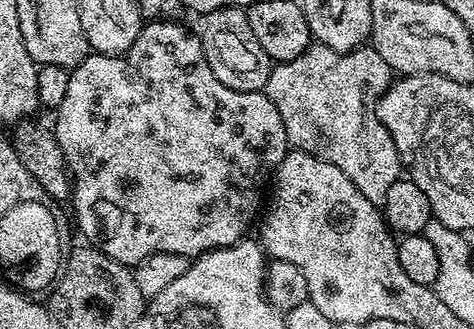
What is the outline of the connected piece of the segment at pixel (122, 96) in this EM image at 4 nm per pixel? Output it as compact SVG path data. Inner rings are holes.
M151 20L143 27L143 31L137 36L137 40L131 45L124 54L120 54L118 58L109 56L108 54L88 53L87 58L81 65L74 67L69 73L69 88L65 91L65 100L61 100L59 109L54 111L55 130L53 129L53 141L61 148L61 152L67 161L67 172L71 179L71 192L69 202L75 205L75 218L79 221L79 230L84 234L86 241L97 247L103 254L108 254L113 260L118 262L126 262L134 264L145 260L151 254L160 254L161 252L169 252L170 254L186 254L188 256L198 256L207 253L208 250L220 250L222 246L232 246L234 242L240 241L244 237L243 234L247 230L247 225L256 218L260 213L261 207L265 202L265 190L263 194L263 185L268 185L269 179L274 175L275 169L281 164L281 160L286 156L289 149L287 141L287 133L285 132L285 124L281 124L281 112L277 112L277 108L273 108L273 100L269 100L266 93L254 90L253 92L241 92L240 90L230 90L225 88L225 84L221 84L221 80L217 80L217 76L213 76L213 68L209 68L209 64L203 55L203 39L198 33L190 34L185 27L179 26L175 20Z

